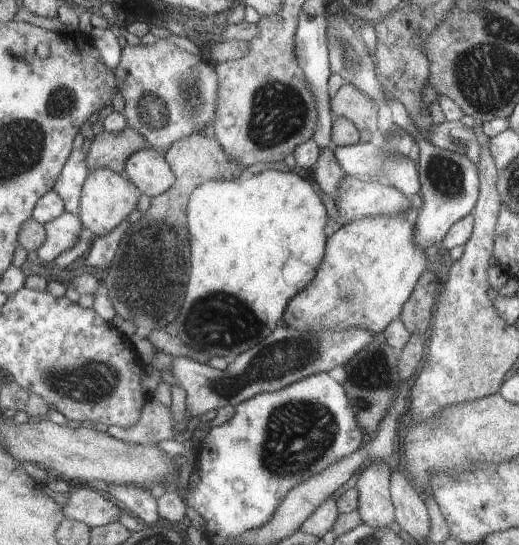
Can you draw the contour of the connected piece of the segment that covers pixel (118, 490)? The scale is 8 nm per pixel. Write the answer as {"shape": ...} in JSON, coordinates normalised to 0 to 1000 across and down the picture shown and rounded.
{"shape":[[[208,888],[208,905],[216,914],[239,925],[241,938],[277,958],[283,965],[310,960],[303,939],[303,919],[287,897],[266,892],[224,892]]]}

